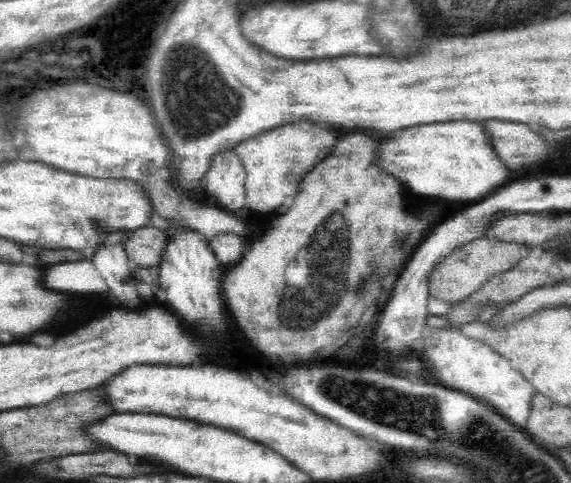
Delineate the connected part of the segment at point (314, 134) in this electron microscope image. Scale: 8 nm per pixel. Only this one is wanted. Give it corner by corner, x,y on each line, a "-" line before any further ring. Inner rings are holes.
303,119
240,140
234,147
246,170
247,210
271,212
279,208
287,196
294,197
300,180
332,149
336,139
335,130

